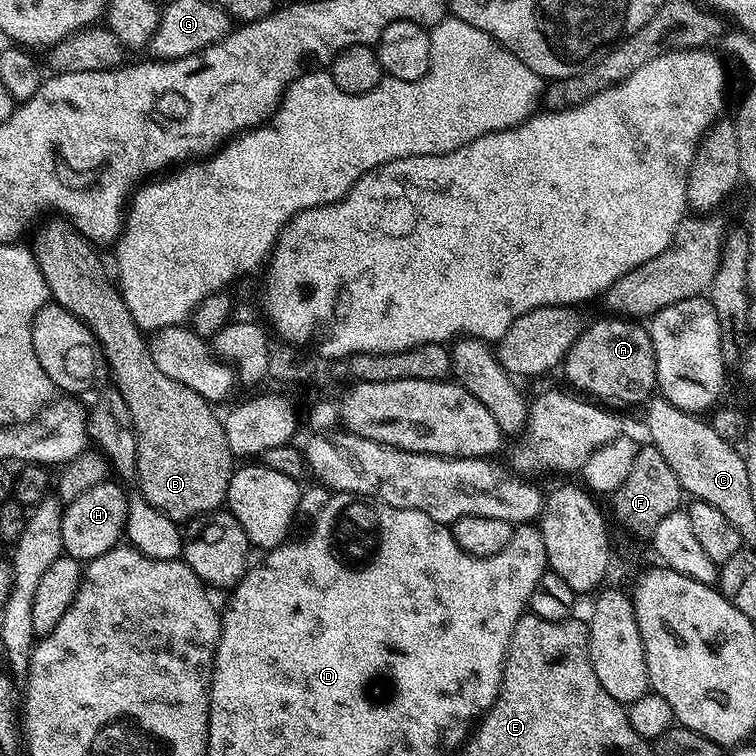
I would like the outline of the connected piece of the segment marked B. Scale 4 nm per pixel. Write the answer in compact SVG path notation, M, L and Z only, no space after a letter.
M67 222L48 224L36 236L34 255L42 276L48 287L51 299L89 325L100 341L103 359L112 367L112 376L116 379L115 391L126 402L132 414L132 431L136 434L136 470L135 479L140 479L139 495L150 506L177 522L203 518L219 509L228 499L228 487L234 471L234 457L226 442L221 417L209 401L204 400L190 386L174 382L167 374L158 370L154 362L152 349L145 333L136 325L136 320L126 306L121 289L108 281L108 272L100 261L100 256L92 241L77 232Z

